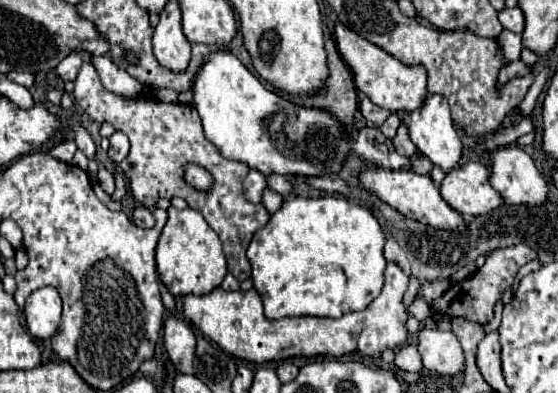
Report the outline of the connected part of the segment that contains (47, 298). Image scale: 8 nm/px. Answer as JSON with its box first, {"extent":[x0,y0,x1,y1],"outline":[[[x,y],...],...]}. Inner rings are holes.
{"extent":[24,287,62,339],"outline":[[[42,287],[30,293],[24,305],[26,325],[32,337],[50,339],[60,325],[62,301],[54,287]]]}

